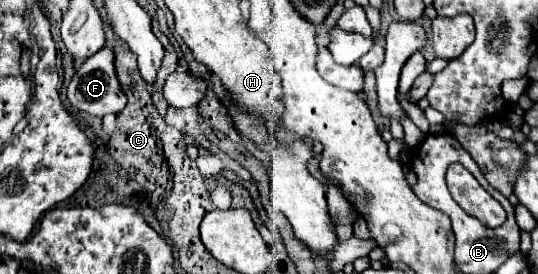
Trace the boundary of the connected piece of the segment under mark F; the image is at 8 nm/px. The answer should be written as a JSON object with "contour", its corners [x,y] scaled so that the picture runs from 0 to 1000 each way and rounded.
{"contour":[[[191,168],[180,197],[165,204],[158,234],[139,263],[128,321],[125,321],[125,358],[136,394],[165,409],[169,423],[195,423],[195,416],[217,416],[232,394],[236,358],[225,328],[225,307],[214,270],[214,197],[203,168]]]}

